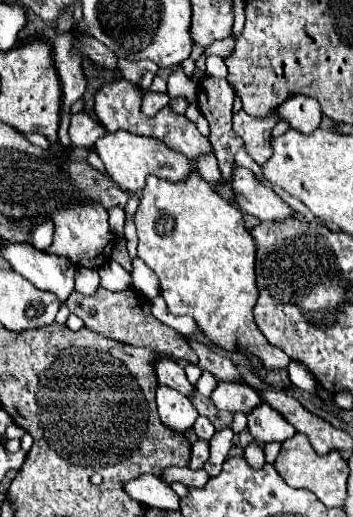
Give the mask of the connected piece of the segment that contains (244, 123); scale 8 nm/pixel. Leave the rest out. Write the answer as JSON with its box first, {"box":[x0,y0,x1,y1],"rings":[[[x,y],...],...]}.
{"box":[234,110,278,166],"rings":[[[244,110],[234,114],[234,132],[244,140],[246,152],[260,166],[272,156],[270,130],[276,122],[278,120],[274,120],[274,112],[266,118],[252,118]]]}

